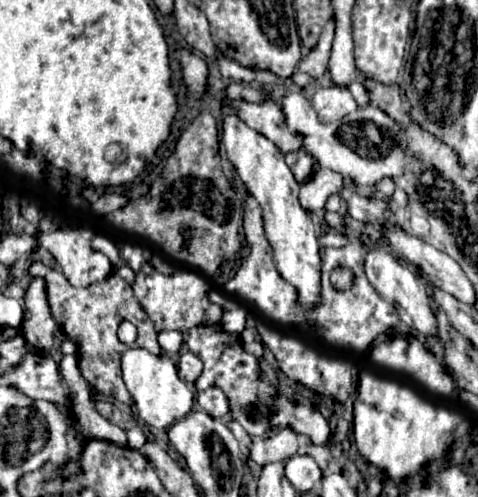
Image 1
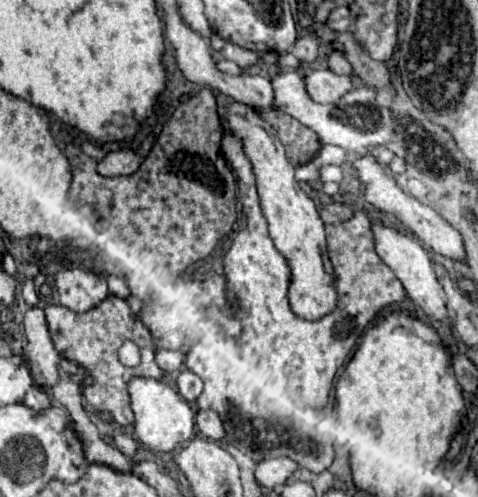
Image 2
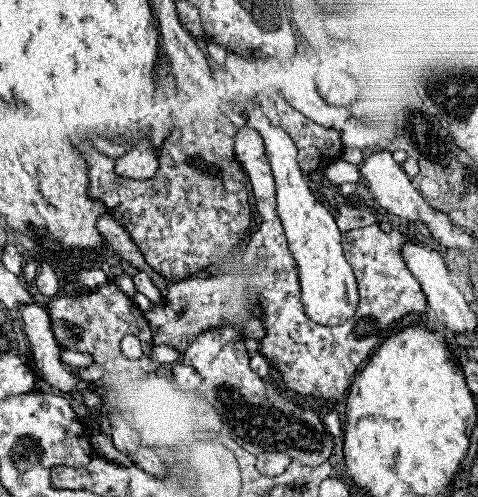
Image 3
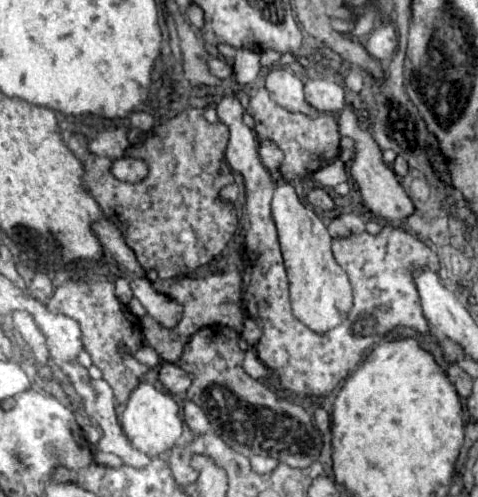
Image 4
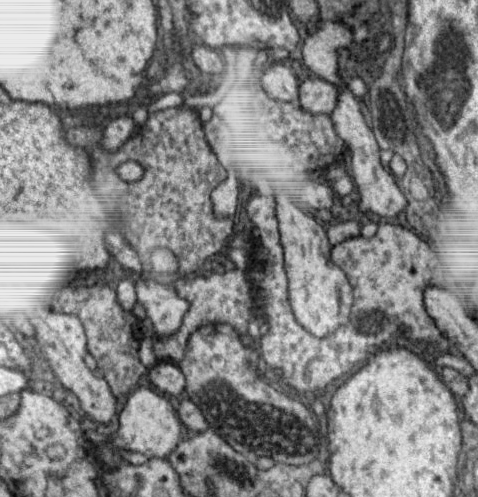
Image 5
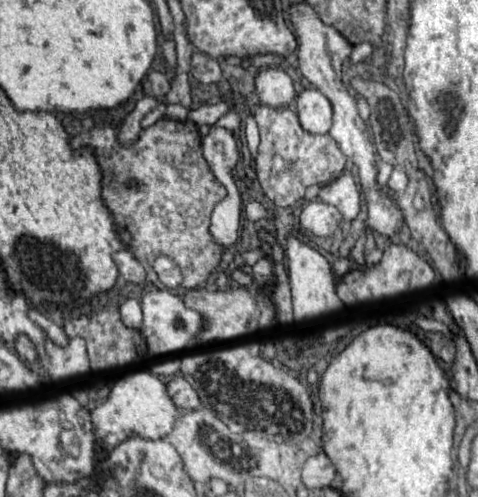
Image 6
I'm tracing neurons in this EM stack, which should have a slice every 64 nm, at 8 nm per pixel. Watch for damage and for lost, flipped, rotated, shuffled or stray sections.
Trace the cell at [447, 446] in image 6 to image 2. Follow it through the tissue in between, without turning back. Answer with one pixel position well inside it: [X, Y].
[398, 406]

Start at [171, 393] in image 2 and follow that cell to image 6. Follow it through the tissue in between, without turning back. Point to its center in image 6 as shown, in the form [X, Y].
[140, 405]

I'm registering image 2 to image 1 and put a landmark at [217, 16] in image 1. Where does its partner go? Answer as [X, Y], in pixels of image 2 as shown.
[214, 0]

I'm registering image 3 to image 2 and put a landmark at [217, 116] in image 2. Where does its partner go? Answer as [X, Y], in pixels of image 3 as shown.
[233, 117]

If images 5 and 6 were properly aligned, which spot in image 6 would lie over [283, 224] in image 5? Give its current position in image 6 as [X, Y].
[288, 250]

